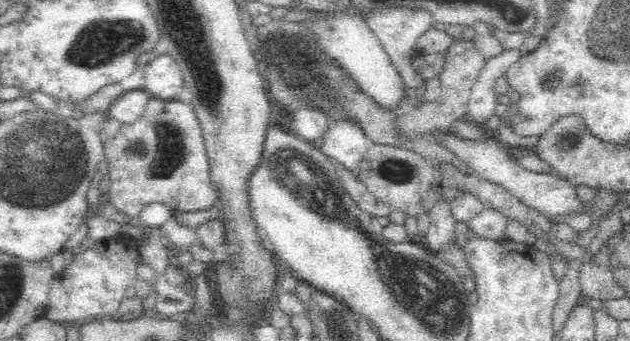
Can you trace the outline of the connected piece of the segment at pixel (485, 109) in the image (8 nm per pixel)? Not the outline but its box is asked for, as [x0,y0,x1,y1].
[466,50,522,128]

